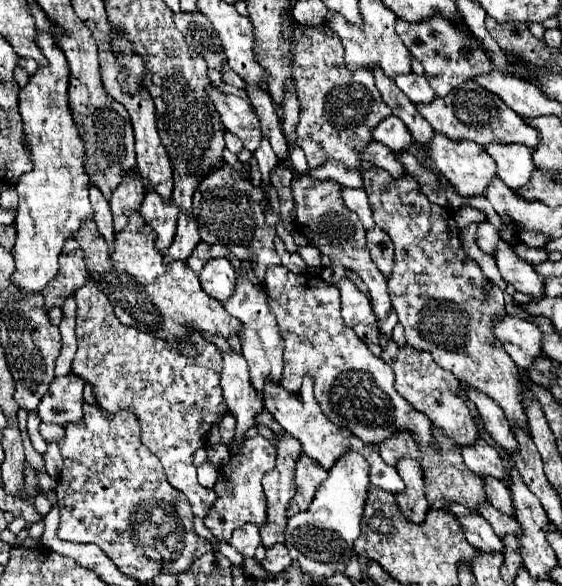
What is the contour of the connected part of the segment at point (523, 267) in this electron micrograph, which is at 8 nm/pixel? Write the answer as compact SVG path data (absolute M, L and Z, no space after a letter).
M506 241L498 243L496 249L496 265L502 273L502 277L506 279L506 283L514 285L516 291L534 297L534 299L542 299L544 297L544 281L542 277L536 273L534 265L528 261L522 261L512 245L508 245Z

